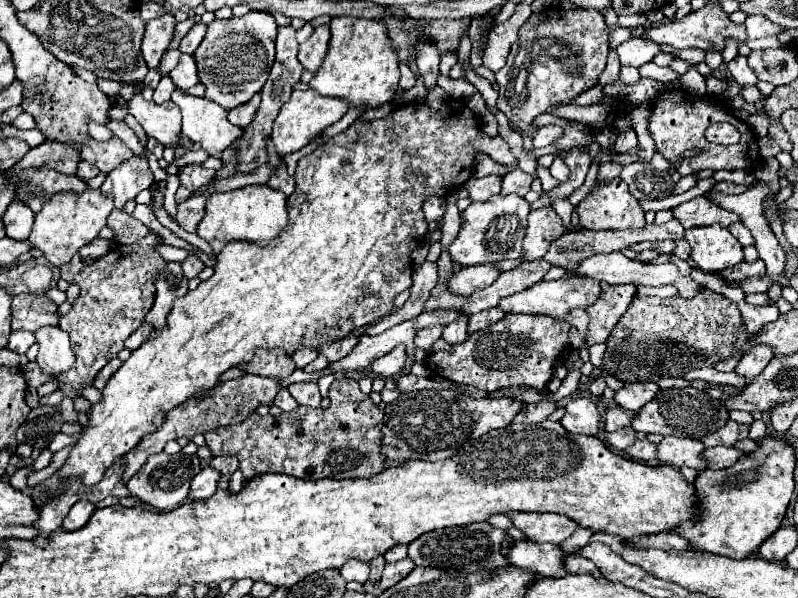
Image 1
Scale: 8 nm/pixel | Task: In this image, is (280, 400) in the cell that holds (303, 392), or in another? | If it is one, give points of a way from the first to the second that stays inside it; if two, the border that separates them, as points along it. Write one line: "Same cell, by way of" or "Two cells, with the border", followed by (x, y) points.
Two cells, with the border (287, 388), (289, 390), (289, 393), (291, 393), (291, 395), (297, 400), (299, 406)

